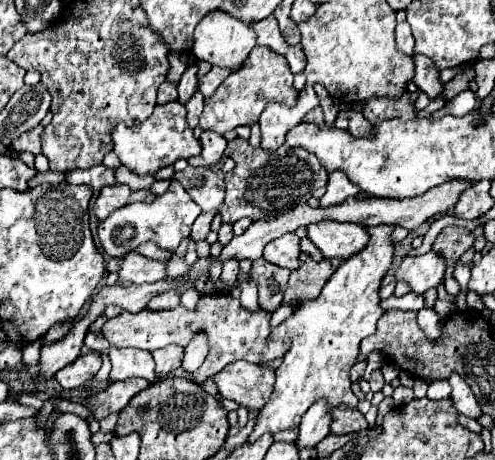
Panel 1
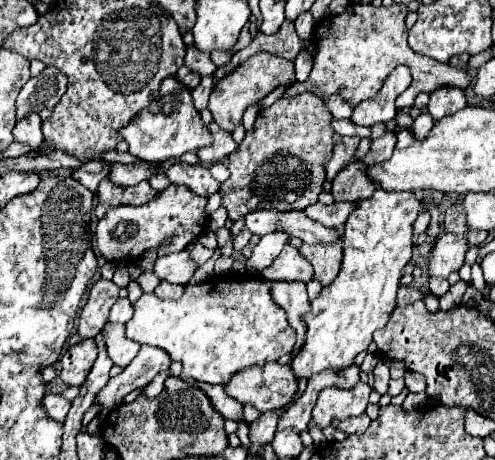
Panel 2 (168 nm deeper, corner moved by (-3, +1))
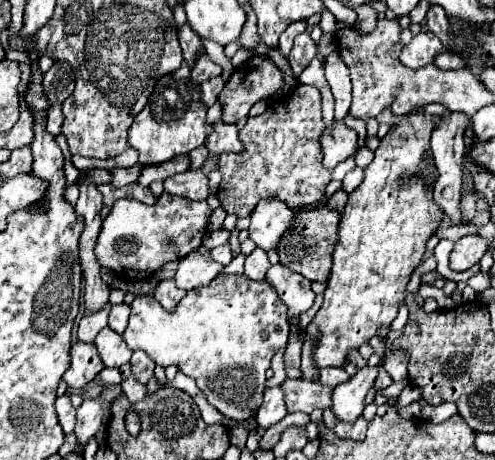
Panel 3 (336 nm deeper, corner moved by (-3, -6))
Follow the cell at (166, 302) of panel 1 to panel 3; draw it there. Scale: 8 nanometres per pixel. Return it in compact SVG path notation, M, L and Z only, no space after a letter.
M161 281L161 283L155 287L153 297L155 297L167 311L173 311L175 305L185 297L185 291L183 291L183 289L177 289L177 287L175 287L175 281Z

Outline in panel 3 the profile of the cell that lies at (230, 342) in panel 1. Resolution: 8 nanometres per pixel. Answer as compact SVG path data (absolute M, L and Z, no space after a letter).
M219 275L207 287L187 291L175 311L165 311L155 299L153 307L133 301L129 325L123 333L125 343L133 351L143 349L157 365L163 367L177 365L181 373L197 381L197 387L205 393L213 407L217 407L225 417L237 421L249 419L251 411L259 407L265 391L265 371L269 369L273 355L285 347L287 335L287 307L283 307L275 287L271 287L267 281L253 281L247 275Z

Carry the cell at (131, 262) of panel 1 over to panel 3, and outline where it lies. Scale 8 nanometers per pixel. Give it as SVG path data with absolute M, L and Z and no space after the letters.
M199 247L197 251L191 251L191 255L179 259L179 267L175 273L175 283L179 289L195 289L199 285L207 285L217 277L217 273L223 269L223 265L215 263L207 249Z

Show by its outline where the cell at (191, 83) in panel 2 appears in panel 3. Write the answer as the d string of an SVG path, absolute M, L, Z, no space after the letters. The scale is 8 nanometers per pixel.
M203 55L197 63L195 63L195 67L193 67L193 71L191 71L191 79L197 83L197 85L201 85L203 81L207 81L207 79L211 79L211 77L217 77L217 75L221 75L221 67L219 65L215 65L207 55Z

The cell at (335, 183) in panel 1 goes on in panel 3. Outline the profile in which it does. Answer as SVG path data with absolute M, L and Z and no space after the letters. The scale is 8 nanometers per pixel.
M335 123L333 129L325 129L321 137L323 147L323 165L335 169L341 161L349 159L357 151L357 133L343 123Z

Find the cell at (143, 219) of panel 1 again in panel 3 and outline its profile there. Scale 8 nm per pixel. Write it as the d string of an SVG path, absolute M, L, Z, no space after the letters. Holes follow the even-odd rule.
M167 191L157 197L155 205L143 205L135 199L119 199L113 203L97 237L95 255L101 267L111 269L117 277L127 281L149 279L167 261L179 261L183 255L201 247L209 225L211 207L207 201L191 201ZM173 241L173 249L167 245Z

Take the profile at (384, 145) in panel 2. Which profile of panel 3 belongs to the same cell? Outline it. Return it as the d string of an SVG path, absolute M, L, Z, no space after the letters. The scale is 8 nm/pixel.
M421 109L413 111L407 121L397 123L397 125L381 139L381 145L379 145L377 151L375 151L375 159L365 167L365 179L363 179L363 183L361 183L353 193L349 193L345 211L343 211L343 215L341 215L339 243L337 243L335 253L333 253L333 267L331 267L331 275L329 275L329 279L327 279L327 289L325 289L325 295L323 295L323 305L321 305L321 309L317 311L317 315L311 319L311 323L309 323L307 329L305 329L305 333L313 339L313 367L315 367L315 369L323 369L323 367L331 367L331 365L333 365L333 367L345 367L345 363L349 361L349 359L347 359L349 351L351 351L351 349L359 349L361 345L369 343L369 339L375 337L381 327L389 327L389 325L393 323L393 319L397 317L399 307L403 305L403 299L405 299L405 295L407 295L407 293L405 293L405 287L407 287L407 283L409 283L409 279L411 279L411 273L413 273L415 267L421 263L421 257L423 257L423 253L425 253L425 243L427 243L427 239L435 233L435 229L439 227L441 217L443 217L443 211L433 203L431 193L425 193L425 171L421 169L421 159L423 159L423 155L429 151L429 135L431 135L435 123L437 123L437 119L435 119L435 117L423 117L423 115L421 115Z

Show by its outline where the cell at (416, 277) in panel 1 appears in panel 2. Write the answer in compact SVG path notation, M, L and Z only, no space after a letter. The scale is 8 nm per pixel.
M443 234L429 256L429 276L447 278L451 272L461 270L467 254L467 238L463 234Z

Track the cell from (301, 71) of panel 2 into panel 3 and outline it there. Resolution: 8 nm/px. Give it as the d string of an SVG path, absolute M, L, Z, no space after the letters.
M301 33L301 35L295 37L293 49L289 53L289 65L291 65L293 73L295 73L295 77L299 77L303 73L303 69L311 63L315 53L317 53L317 45L311 39L309 33Z

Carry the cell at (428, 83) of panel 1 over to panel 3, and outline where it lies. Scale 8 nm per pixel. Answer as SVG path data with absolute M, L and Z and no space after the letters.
M461 111L449 113L449 117L439 117L439 123L435 131L431 133L431 153L433 161L437 165L439 177L433 189L433 199L435 203L451 217L451 223L463 223L461 221L461 211L459 211L459 199L461 199L461 179L463 179L463 155L465 155L465 131L471 127L471 117L463 115Z

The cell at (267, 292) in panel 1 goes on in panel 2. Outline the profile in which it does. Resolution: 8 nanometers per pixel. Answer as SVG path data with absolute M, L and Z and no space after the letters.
M273 282L273 294L271 296L287 312L287 322L297 334L297 342L295 342L295 348L291 352L291 356L295 356L305 344L307 326L303 322L303 316L311 310L309 298L307 298L307 292L305 292L305 284L299 284L299 282L295 282L295 284Z

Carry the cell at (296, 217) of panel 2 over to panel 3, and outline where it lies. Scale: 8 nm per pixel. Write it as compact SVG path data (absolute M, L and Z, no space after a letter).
M279 199L261 201L251 213L249 237L255 241L257 247L271 251L279 245L279 239L295 225L297 213L299 211L287 207Z

